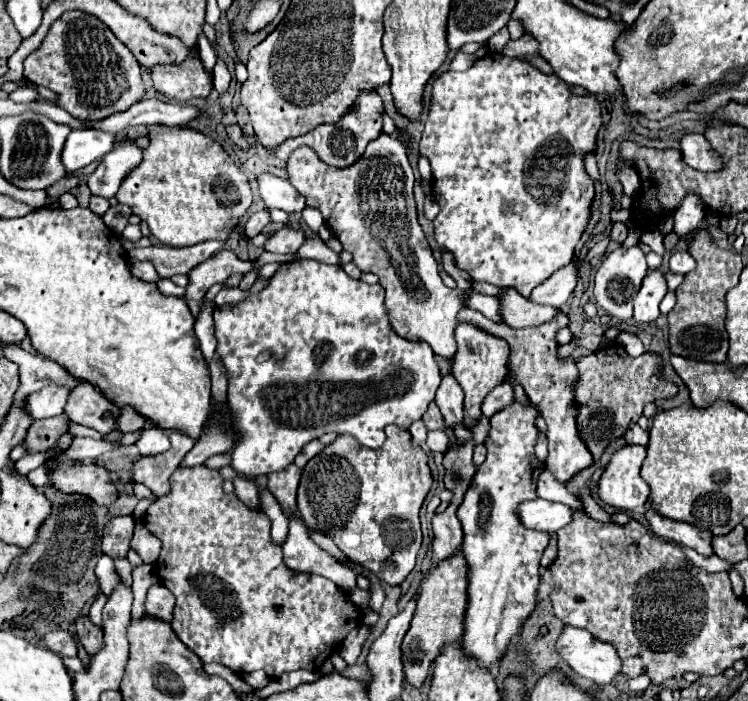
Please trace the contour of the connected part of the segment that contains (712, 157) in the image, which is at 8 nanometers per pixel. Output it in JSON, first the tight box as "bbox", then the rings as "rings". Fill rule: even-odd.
{"bbox":[680,134,724,172],"rings":[[[688,134],[680,140],[682,158],[688,166],[700,172],[718,172],[724,168],[724,160],[720,154],[708,144],[702,134]]]}

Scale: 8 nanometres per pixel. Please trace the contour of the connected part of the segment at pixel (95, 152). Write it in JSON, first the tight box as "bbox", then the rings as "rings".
{"bbox":[62,130,114,172],"rings":[[[72,130],[62,148],[64,170],[74,172],[78,168],[88,166],[96,158],[108,154],[112,144],[114,144],[114,136],[108,136],[108,132]]]}

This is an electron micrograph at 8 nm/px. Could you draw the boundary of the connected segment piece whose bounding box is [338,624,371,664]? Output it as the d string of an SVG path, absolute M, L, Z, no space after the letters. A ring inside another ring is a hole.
M362 624L358 628L353 629L346 638L344 642L340 644L340 656L346 660L346 664L356 664L356 659L358 659L360 652L363 647L363 643L366 641L371 633L369 626Z

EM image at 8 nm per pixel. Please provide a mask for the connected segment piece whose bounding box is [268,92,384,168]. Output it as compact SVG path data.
M362 92L360 100L356 102L356 108L352 108L352 112L348 112L348 116L344 116L344 120L340 120L338 124L324 124L320 128L314 128L312 132L308 132L304 136L286 140L276 150L268 150L268 154L272 154L272 156L280 158L282 162L286 162L288 156L296 148L308 146L318 154L318 158L322 162L326 162L326 164L330 164L334 168L348 168L348 166L358 162L358 158L364 154L368 142L382 134L382 114L384 114L384 104L382 104L380 96L376 92Z

